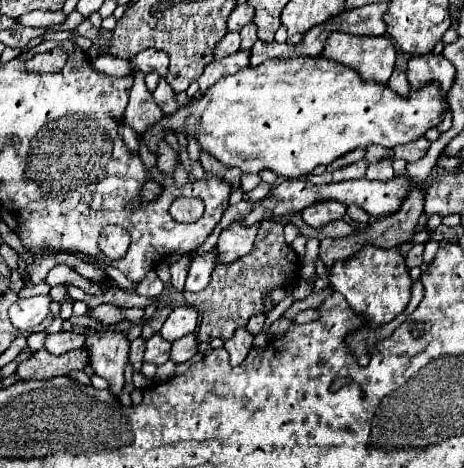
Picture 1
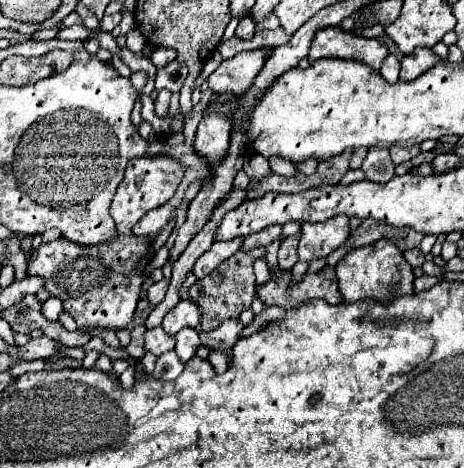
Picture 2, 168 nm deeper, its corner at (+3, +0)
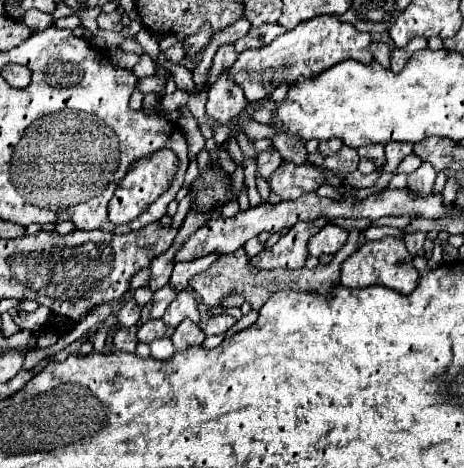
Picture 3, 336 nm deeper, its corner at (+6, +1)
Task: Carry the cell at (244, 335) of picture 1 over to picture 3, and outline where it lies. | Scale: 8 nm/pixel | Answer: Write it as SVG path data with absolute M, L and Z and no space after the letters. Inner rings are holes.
M217 316L217 318L211 318L207 322L207 326L203 328L203 332L207 336L213 336L213 334L225 334L229 330L229 326L233 326L233 318L231 318L231 324L227 320L227 316Z

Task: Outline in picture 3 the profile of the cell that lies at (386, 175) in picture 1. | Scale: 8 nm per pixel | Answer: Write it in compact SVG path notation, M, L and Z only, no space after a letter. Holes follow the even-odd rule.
M371 144L371 146L361 146L359 156L365 160L371 160L375 164L375 172L381 174L381 168L385 166L385 148L381 144Z

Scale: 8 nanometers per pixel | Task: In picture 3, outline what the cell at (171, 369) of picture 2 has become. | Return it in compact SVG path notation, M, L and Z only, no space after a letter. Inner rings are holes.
M159 338L151 344L151 358L155 358L155 360L167 362L173 358L173 354L175 354L175 348L169 338Z

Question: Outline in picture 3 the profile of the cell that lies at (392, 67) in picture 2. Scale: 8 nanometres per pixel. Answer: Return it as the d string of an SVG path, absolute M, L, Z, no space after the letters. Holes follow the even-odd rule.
M377 42L377 44L373 44L369 50L373 52L375 60L377 60L381 66L389 68L389 54L391 54L391 50L389 50L389 46L387 46L387 44L381 44L381 42Z

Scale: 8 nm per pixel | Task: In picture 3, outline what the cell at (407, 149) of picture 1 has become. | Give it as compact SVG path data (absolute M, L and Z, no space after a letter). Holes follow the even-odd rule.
M385 144L385 154L387 154L387 162L383 166L383 172L395 172L397 166L401 164L401 160L413 152L413 144Z

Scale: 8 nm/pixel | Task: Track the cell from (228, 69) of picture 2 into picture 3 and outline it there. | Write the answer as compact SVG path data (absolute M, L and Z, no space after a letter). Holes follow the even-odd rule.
M319 16L309 22L301 22L301 26L277 36L269 46L257 50L245 50L239 54L237 62L229 68L229 80L239 84L245 90L247 100L261 100L271 94L281 82L293 84L299 76L311 78L329 66L353 58L363 64L371 64L373 56L369 52L371 36L355 30L355 26L341 22L337 16Z

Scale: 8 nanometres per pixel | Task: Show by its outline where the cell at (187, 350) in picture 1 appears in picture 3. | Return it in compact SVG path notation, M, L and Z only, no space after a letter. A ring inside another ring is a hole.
M181 322L175 328L171 340L173 340L175 350L183 352L183 350L187 350L191 346L201 346L203 340L205 340L205 334L203 334L203 330L197 324L193 324L193 322Z

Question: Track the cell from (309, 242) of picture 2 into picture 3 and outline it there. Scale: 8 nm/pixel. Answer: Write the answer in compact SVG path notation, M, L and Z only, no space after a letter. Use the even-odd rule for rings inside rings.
M325 224L311 240L309 240L309 254L319 258L321 254L335 254L347 240L349 232L335 224Z

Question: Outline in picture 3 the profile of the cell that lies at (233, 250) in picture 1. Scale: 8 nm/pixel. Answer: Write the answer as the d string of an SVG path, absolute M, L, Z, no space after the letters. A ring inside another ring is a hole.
M209 254L209 256L205 256L205 258L197 258L197 260L191 260L191 262L177 262L177 264L175 264L175 270L173 270L173 274L171 274L169 284L171 284L177 292L179 292L179 290L185 290L187 284L189 284L189 280L191 280L195 274L199 274L199 272L207 270L209 266L213 266L217 258L219 258L219 254Z

